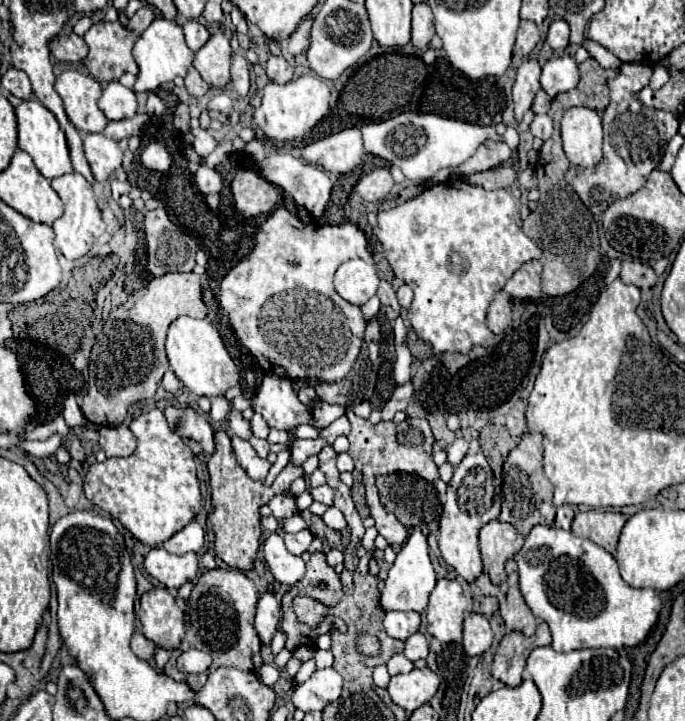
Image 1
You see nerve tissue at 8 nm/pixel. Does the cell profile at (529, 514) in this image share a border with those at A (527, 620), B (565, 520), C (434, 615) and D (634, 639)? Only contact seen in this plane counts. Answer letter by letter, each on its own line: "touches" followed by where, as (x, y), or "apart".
A: apart
B: touches (554, 515)
C: apart
D: touches (537, 524)

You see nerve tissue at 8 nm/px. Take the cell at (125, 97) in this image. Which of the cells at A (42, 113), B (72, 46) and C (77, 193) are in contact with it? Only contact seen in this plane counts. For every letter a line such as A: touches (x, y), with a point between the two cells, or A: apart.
A: apart
B: apart
C: apart

